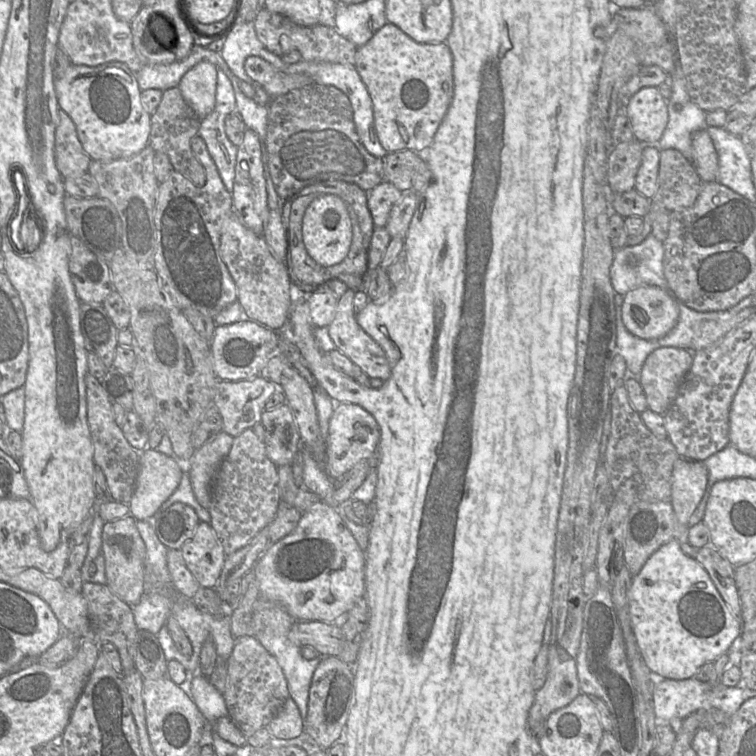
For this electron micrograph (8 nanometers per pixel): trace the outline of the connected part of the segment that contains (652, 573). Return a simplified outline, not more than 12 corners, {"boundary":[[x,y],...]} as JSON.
{"boundary":[[663,544],[632,577],[656,678],[694,677],[741,634],[704,567]]}

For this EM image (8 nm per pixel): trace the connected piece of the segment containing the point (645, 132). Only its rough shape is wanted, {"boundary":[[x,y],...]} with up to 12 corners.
{"boundary":[[657,87],[629,98],[634,139],[657,144],[668,123]]}

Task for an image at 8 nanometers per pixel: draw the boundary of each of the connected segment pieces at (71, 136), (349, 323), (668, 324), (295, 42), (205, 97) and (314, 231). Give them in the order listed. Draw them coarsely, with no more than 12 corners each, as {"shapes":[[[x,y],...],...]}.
{"shapes":[[[58,114],[54,144],[63,178],[88,172],[84,152],[69,115]],[[356,291],[339,300],[329,335],[368,377],[387,380],[382,347],[357,323]],[[639,286],[623,296],[633,335],[658,339],[676,326],[668,290]],[[265,7],[257,38],[282,57],[354,66],[357,46],[335,28],[300,26]],[[201,61],[178,85],[201,120],[215,107],[217,71]],[[322,194],[307,207],[303,242],[323,266],[352,243],[343,199]]]}

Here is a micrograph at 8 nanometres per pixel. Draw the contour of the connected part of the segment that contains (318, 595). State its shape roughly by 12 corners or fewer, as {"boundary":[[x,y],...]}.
{"boundary":[[320,501],[254,565],[260,597],[334,622],[366,555]]}

